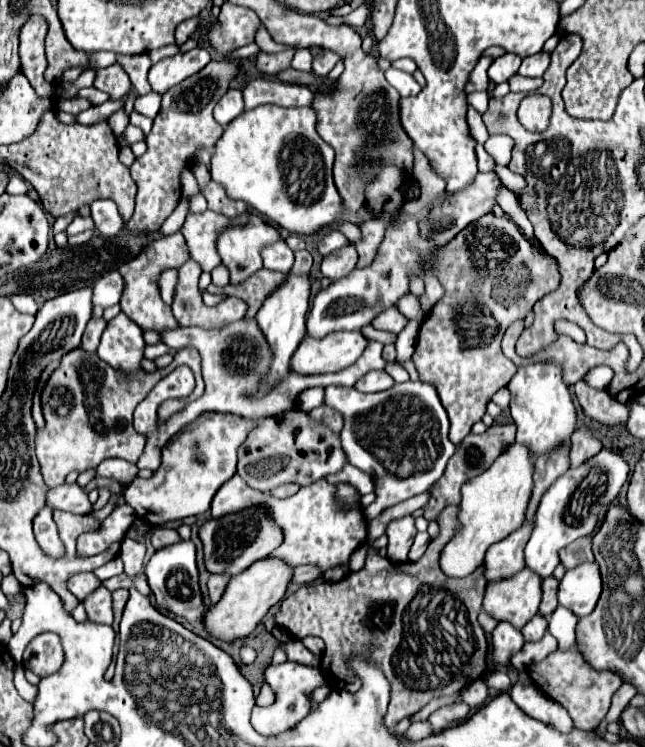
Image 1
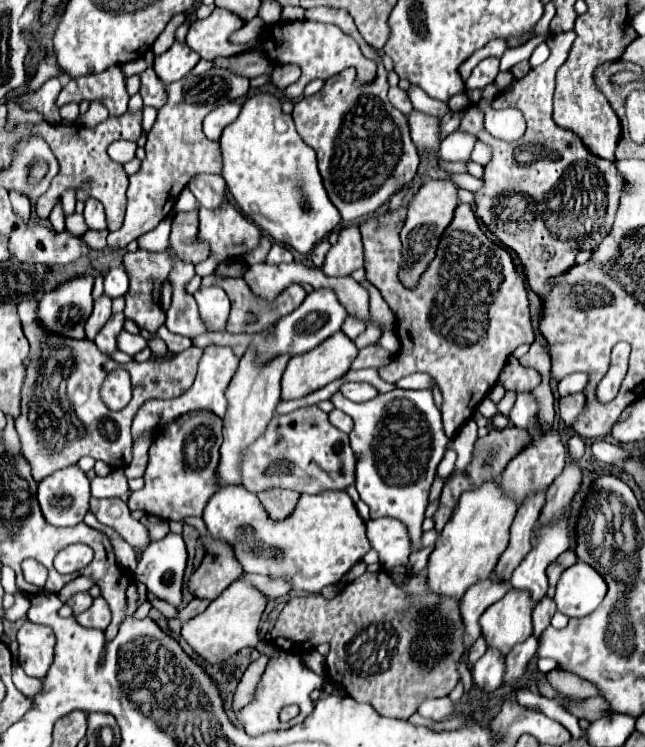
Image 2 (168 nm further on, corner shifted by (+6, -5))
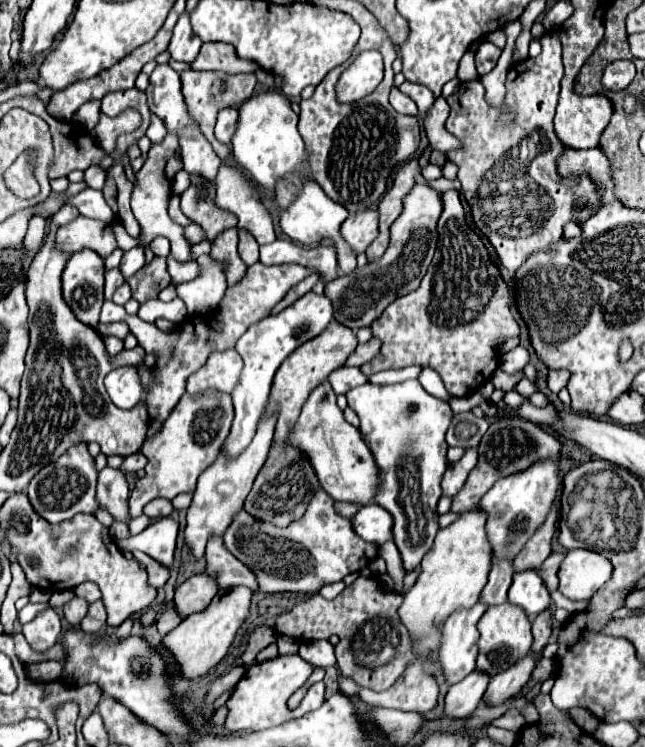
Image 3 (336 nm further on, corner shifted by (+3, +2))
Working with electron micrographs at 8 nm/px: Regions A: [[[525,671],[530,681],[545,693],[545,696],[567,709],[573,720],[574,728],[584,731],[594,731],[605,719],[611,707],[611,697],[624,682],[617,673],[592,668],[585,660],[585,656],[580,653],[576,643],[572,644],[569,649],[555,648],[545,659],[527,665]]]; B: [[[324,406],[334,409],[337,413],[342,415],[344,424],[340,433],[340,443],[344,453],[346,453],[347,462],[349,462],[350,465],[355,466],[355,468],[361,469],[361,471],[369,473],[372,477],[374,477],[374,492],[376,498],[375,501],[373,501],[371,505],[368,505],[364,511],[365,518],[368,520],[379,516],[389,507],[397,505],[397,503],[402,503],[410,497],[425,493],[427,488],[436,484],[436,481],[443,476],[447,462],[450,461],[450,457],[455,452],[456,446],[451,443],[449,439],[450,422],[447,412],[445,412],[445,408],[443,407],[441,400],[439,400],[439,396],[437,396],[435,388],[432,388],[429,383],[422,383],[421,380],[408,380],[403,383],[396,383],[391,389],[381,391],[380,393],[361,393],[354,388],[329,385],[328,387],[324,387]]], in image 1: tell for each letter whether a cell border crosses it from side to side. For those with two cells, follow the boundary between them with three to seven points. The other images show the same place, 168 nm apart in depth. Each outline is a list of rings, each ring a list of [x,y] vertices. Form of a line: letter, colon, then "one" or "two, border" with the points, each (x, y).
A: one
B: one

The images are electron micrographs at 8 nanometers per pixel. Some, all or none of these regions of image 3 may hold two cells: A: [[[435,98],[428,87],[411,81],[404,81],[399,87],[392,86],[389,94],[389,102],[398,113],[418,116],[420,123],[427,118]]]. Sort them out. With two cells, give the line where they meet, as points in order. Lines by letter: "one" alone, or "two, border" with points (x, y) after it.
A: two, border (398, 88), (413, 100), (416, 105), (417, 115)

